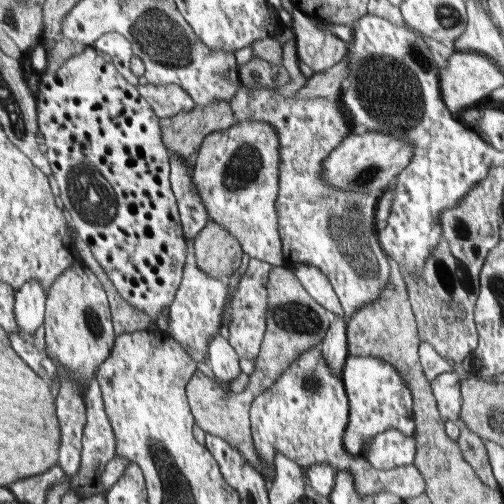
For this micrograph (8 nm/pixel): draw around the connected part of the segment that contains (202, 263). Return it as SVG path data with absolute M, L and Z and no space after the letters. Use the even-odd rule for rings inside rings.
M212 220L206 223L192 244L197 266L212 278L230 277L242 264L240 241Z

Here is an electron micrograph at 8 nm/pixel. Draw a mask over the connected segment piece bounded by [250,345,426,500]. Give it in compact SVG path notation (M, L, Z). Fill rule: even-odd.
M321 345L310 348L292 362L286 372L279 375L276 384L260 394L251 405L252 441L256 455L263 464L264 480L271 491L275 476L276 451L296 462L300 468L314 464L331 464L337 472L351 470L358 493L370 495L378 491L390 491L402 499L420 496L426 490L422 474L413 464L392 470L370 467L363 455L352 455L343 444L343 434L348 426L349 401L341 376L329 371L323 358Z

